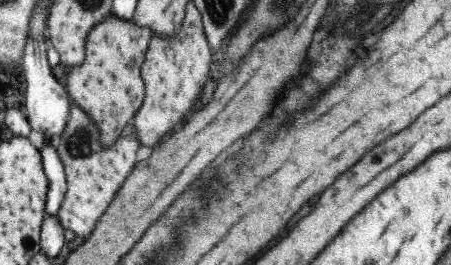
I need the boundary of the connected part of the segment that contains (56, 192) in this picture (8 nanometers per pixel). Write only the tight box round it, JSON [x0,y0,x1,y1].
[38,141,66,215]

